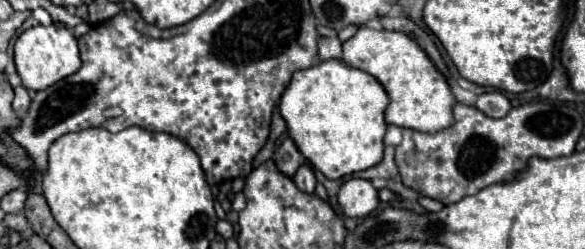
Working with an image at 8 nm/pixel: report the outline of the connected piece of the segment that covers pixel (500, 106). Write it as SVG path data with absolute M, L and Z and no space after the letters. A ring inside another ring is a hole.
M491 91L491 93L479 95L475 107L479 111L483 111L485 115L489 115L489 117L505 117L509 113L509 109L511 109L511 103L503 93Z

